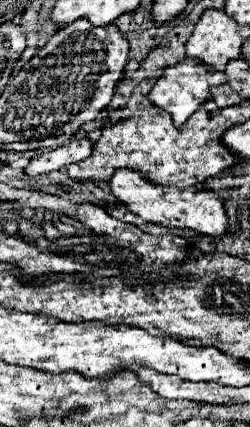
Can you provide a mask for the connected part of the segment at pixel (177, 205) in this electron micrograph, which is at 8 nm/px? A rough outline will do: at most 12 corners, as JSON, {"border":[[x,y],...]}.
{"border":[[121,169],[113,195],[149,223],[221,237],[215,191],[157,187]]}

